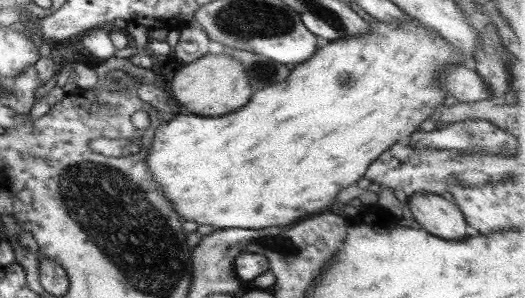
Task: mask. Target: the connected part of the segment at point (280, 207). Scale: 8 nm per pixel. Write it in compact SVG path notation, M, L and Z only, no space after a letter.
M376 19L370 20L367 24L370 25L370 31L366 35L338 39L318 48L314 55L310 56L310 59L304 63L296 64L284 81L253 92L248 103L232 113L221 116L199 116L183 112L169 116L160 127L157 127L146 165L150 167L154 179L162 185L164 195L168 199L172 199L174 209L180 213L180 217L186 217L186 221L194 221L200 225L212 225L218 230L230 228L262 229L274 227L274 225L288 225L294 220L296 221L296 205L298 205L300 217L310 215L310 213L320 213L336 199L336 195L342 189L346 189L346 187L364 178L368 166L376 161L381 153L396 143L407 142L410 135L420 129L420 125L429 119L437 107L444 104L447 98L447 89L439 82L439 77L445 75L445 69L451 67L453 63L464 65L464 62L470 57L465 56L462 50L450 45L436 31L424 27L423 23L414 19L410 19L409 24L404 24L404 27L402 24L389 24Z

